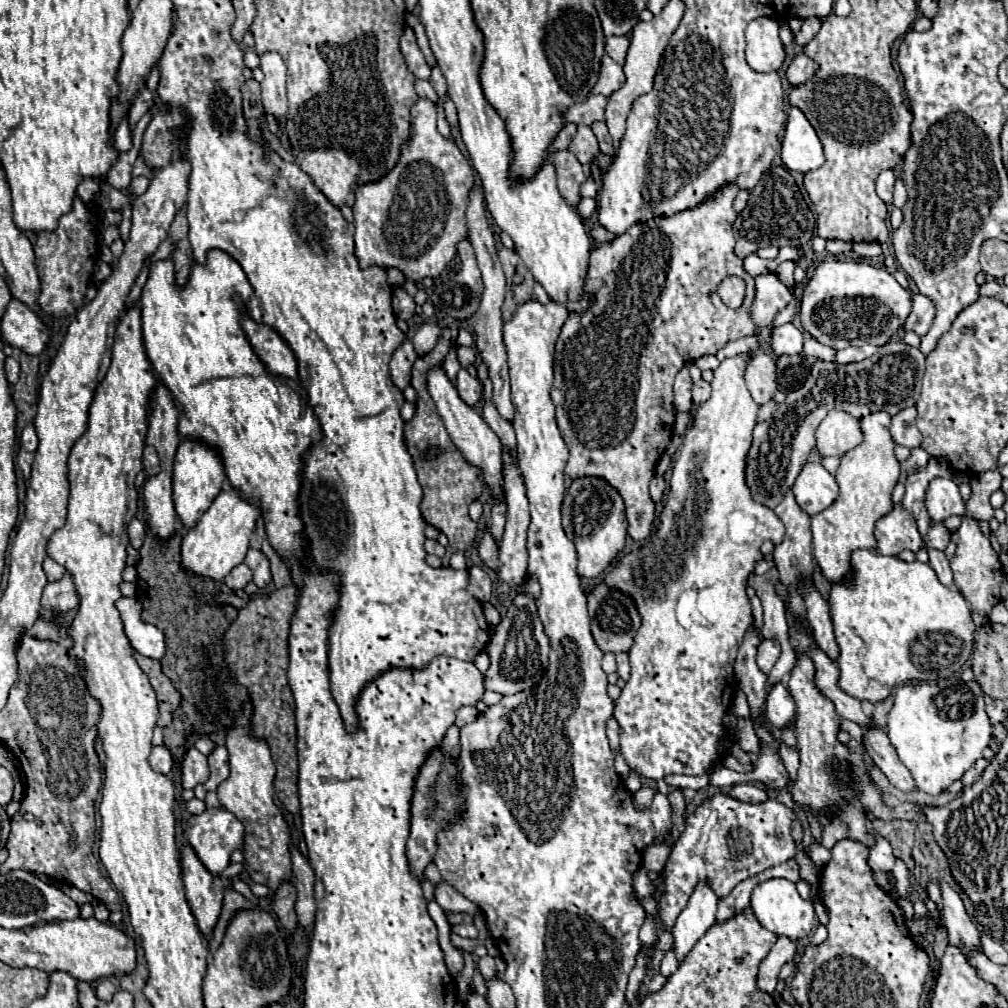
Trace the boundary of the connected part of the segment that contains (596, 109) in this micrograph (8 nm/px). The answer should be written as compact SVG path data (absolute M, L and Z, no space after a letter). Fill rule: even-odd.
M590 95L586 101L582 103L574 103L572 107L568 107L566 111L562 111L564 119L568 123L584 123L590 125L594 121L602 121L604 119L604 109L606 109L608 99L604 95Z

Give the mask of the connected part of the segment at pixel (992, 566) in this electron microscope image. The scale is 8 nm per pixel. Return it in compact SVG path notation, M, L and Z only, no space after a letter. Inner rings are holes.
M962 517L962 523L958 527L958 541L956 541L956 553L950 561L950 567L954 571L954 585L962 591L966 601L976 609L980 615L988 617L990 609L1000 603L1000 585L1004 581L1002 575L1002 563L998 559L998 553L992 549L990 539L980 531L978 523L970 517Z

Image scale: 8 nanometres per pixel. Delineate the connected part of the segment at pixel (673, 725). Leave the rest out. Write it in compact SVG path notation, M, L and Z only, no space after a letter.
M738 355L724 359L714 369L712 395L698 407L694 423L684 435L682 453L674 457L670 497L666 497L658 529L640 549L622 555L594 585L606 585L628 595L642 619L634 645L628 651L632 673L620 697L614 701L614 719L620 725L620 753L626 765L646 779L662 779L670 773L712 773L714 765L730 755L734 739L728 739L728 729L722 719L736 691L734 661L746 631L754 623L752 605L746 595L746 579L756 563L762 561L760 545L766 539L780 543L784 535L782 521L772 509L756 505L750 499L750 489L744 481L746 455L760 411L760 405L754 403L742 379L744 365L746 355Z

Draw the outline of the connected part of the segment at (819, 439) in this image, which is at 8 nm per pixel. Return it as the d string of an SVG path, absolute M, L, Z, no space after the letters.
M830 411L816 429L816 451L818 455L844 455L862 441L858 419L844 411Z

